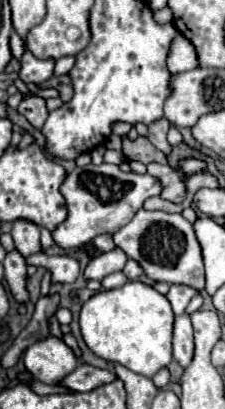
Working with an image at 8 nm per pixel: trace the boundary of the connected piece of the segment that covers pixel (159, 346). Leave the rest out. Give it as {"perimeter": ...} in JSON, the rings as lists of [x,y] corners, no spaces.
{"perimeter":[[[127,281],[117,289],[95,293],[81,307],[81,333],[87,347],[105,361],[117,361],[133,373],[153,377],[161,367],[167,367],[171,357],[173,309],[165,295],[141,281]]]}

